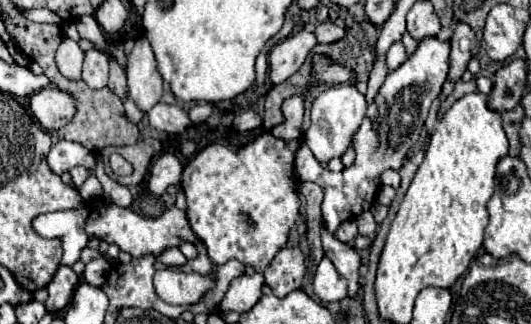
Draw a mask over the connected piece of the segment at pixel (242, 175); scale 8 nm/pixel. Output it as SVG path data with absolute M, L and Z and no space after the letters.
M303 98L285 100L283 114L283 124L261 134L251 144L238 150L211 144L183 170L181 188L187 196L187 220L205 244L213 266L239 260L263 272L289 240L289 230L299 218L299 196L293 190L293 156L303 140Z

